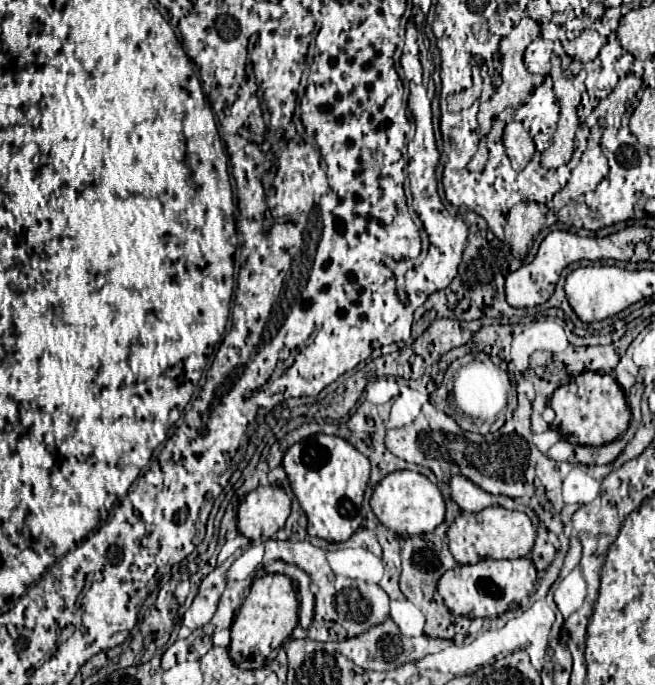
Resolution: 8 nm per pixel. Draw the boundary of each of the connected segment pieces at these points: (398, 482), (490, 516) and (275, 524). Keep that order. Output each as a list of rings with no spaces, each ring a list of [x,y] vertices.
[[[395,471],[387,475],[373,491],[371,509],[389,531],[401,537],[431,533],[445,521],[445,501],[441,497],[441,491],[435,483],[417,471]]]
[[[491,505],[479,513],[461,513],[449,527],[449,549],[459,565],[475,565],[481,559],[517,559],[527,557],[535,545],[535,527],[521,511],[509,511]]]
[[[277,485],[257,487],[239,505],[237,527],[251,543],[269,541],[291,513],[291,499]]]

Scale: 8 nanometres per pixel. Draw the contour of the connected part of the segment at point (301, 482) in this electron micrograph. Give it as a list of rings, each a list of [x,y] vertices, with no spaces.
[[[323,433],[307,437],[289,447],[283,457],[283,469],[289,477],[293,493],[297,495],[307,515],[309,535],[317,535],[327,543],[341,543],[361,527],[361,503],[369,483],[371,463],[345,439]]]

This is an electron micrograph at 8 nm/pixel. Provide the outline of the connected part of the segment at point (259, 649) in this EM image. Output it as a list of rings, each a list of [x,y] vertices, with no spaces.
[[[267,575],[255,579],[249,597],[243,601],[231,625],[231,645],[229,645],[231,659],[235,663],[255,659],[257,655],[267,659],[275,649],[279,649],[285,641],[289,641],[293,629],[299,625],[297,607],[299,607],[297,589],[289,577]]]

